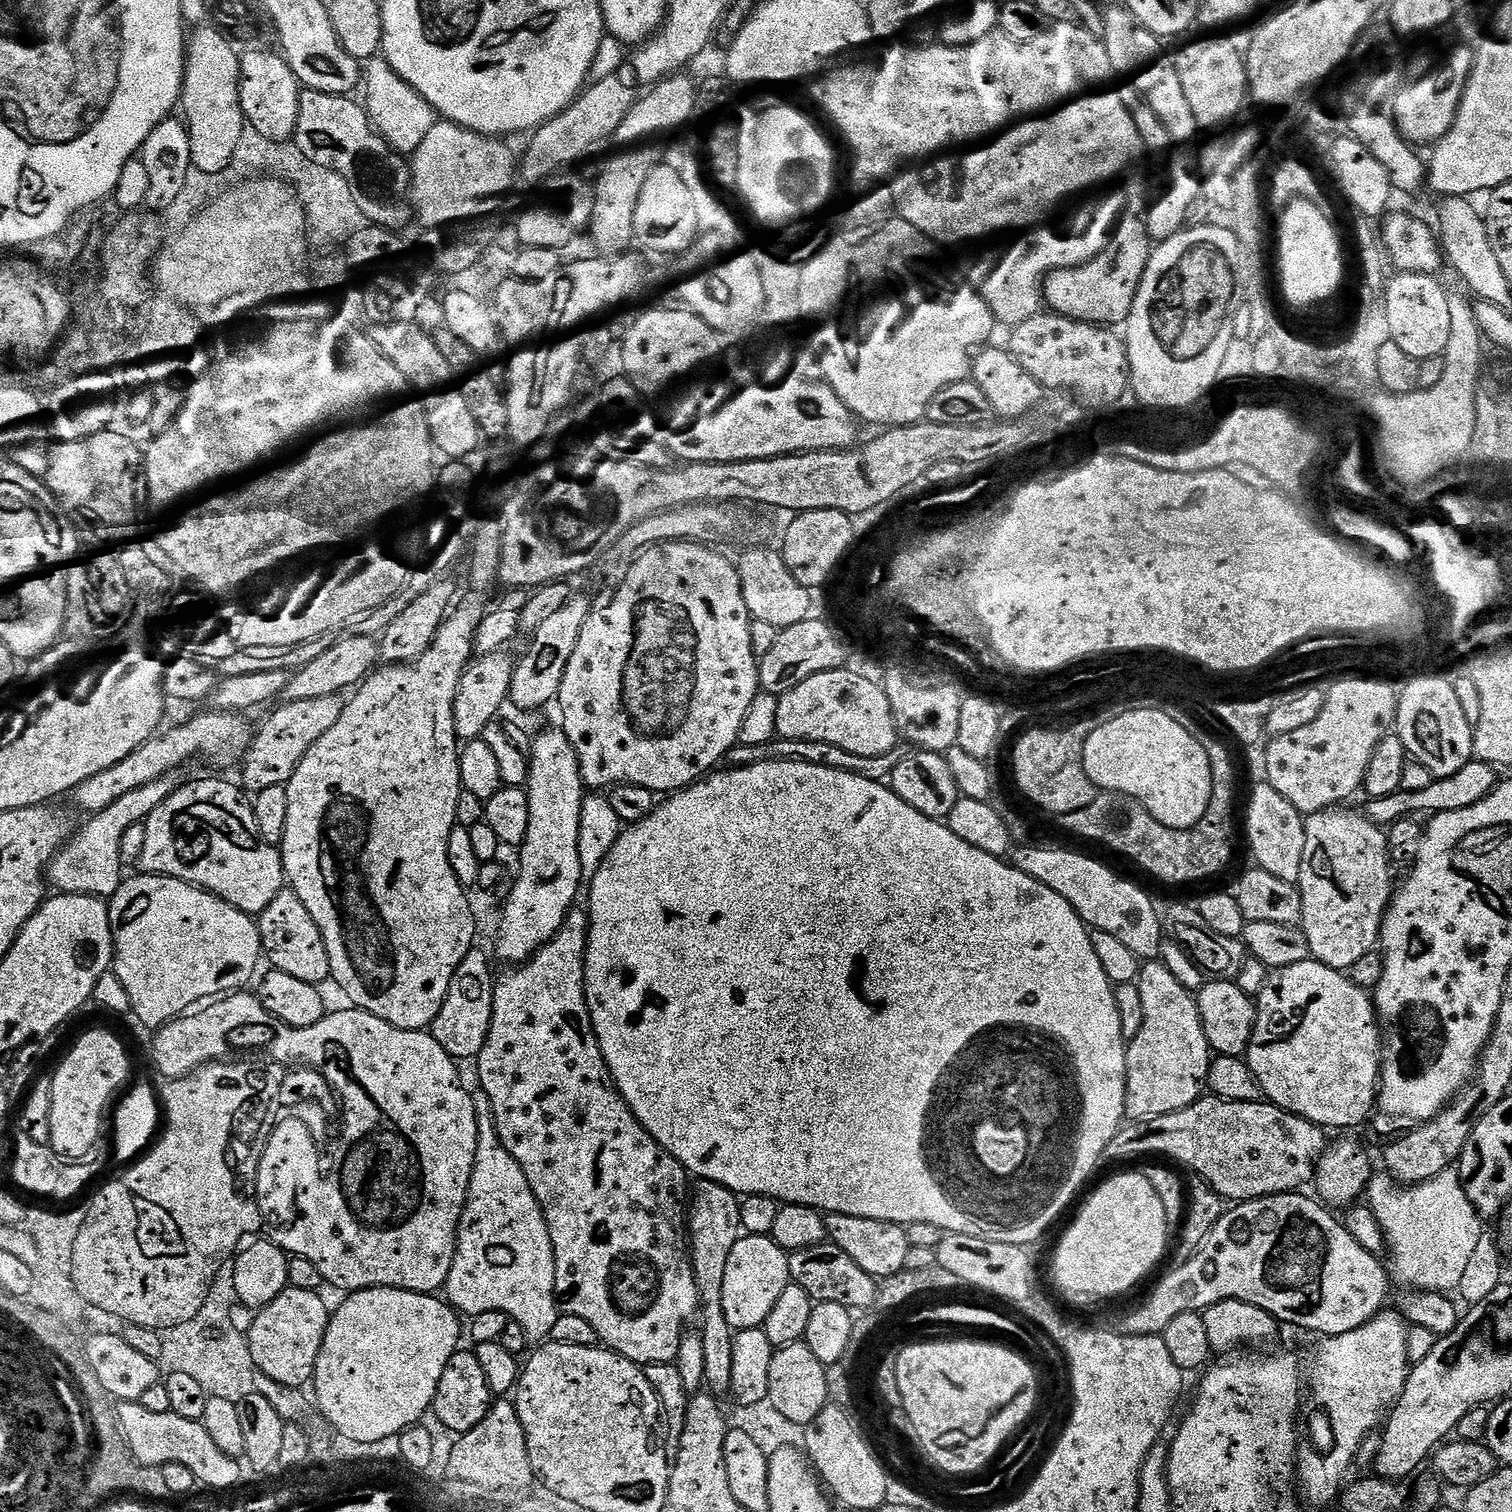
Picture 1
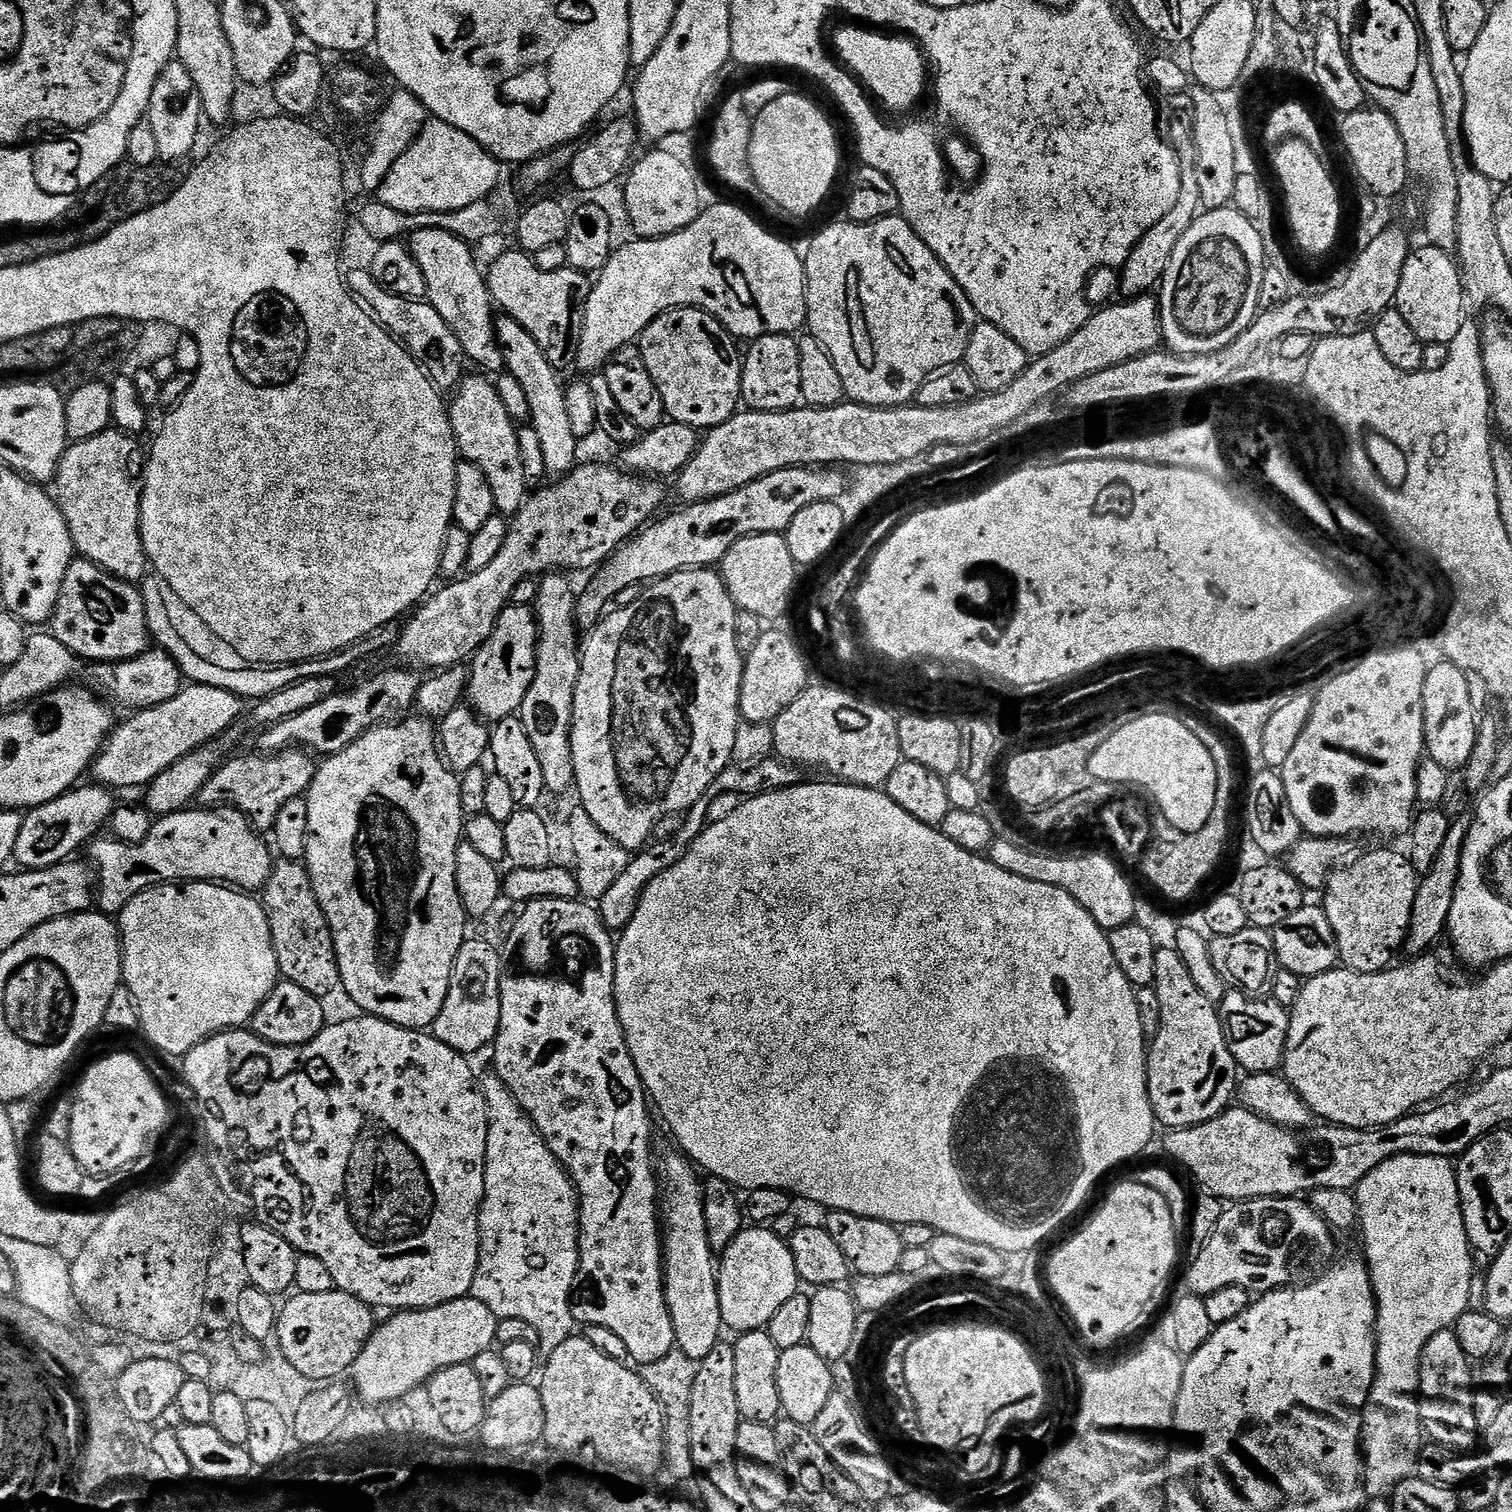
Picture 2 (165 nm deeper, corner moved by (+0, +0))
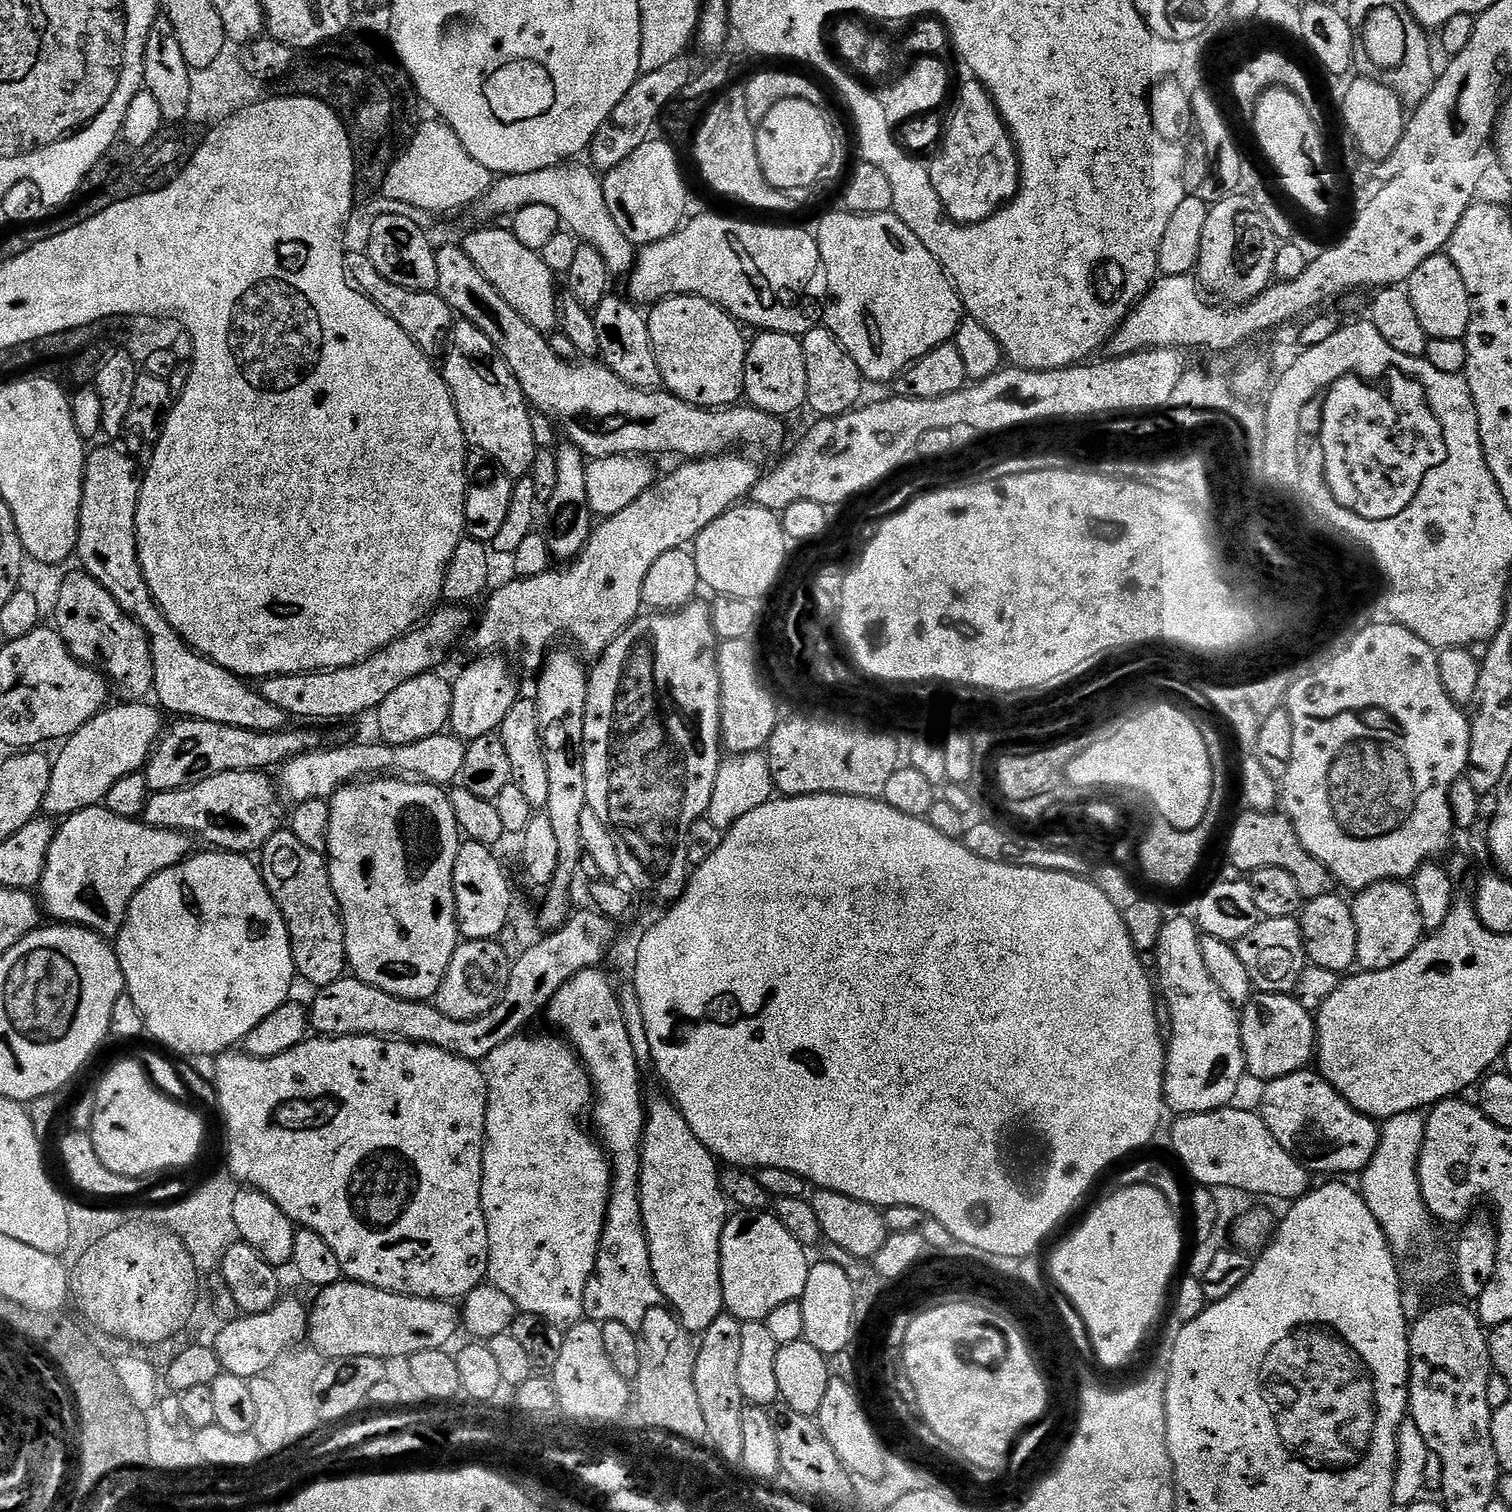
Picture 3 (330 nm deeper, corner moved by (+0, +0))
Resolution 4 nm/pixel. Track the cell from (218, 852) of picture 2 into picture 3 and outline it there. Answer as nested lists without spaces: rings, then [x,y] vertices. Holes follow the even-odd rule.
[[[105,806],[78,810],[57,827],[56,837],[48,851],[44,875],[40,877],[38,885],[43,911],[47,915],[49,912],[53,921],[78,924],[81,928],[97,932],[99,936],[115,938],[120,935],[136,891],[146,882],[150,882],[150,878],[162,874],[162,870],[173,868],[175,864],[181,864],[188,859],[188,840],[185,833],[151,828],[139,819],[119,817]]]

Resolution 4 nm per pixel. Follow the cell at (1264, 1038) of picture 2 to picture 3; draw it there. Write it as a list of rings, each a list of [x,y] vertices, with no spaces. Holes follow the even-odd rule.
[[[1261,992],[1253,995],[1240,1012],[1240,1033],[1244,1043],[1244,1063],[1261,1082],[1307,1069],[1316,1054],[1316,1022],[1311,1011],[1303,1008],[1295,995]]]

